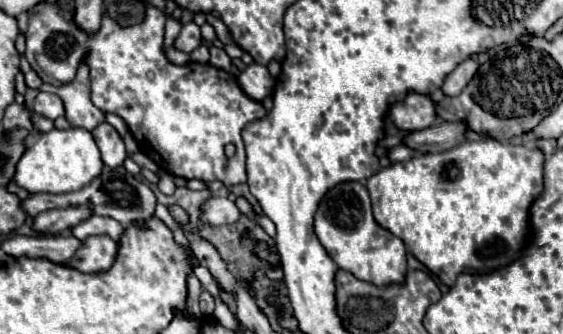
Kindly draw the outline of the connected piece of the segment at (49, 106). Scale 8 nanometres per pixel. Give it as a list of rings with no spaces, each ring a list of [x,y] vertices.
[[[38,92],[32,110],[40,116],[46,116],[50,120],[56,120],[60,116],[64,116],[64,108],[62,108],[62,100],[56,94],[50,92]]]

